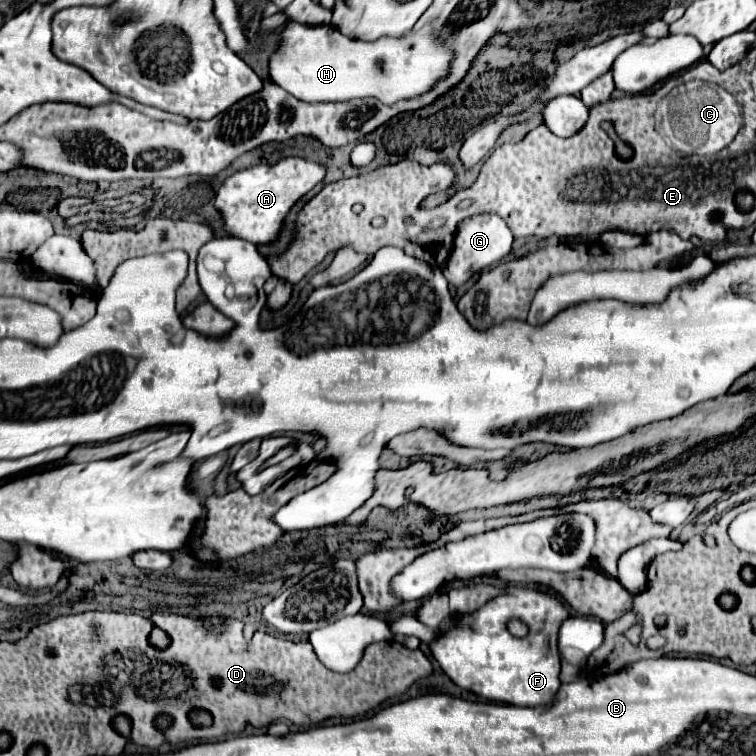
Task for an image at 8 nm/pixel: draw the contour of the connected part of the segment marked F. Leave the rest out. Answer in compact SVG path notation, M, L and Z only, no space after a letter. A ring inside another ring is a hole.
M506 585L502 593L482 605L482 609L470 615L456 615L452 627L430 643L430 651L442 671L466 691L488 701L518 707L546 705L560 689L558 629L566 617L570 617L570 611L558 593L550 589ZM512 617L528 625L530 633L524 639L508 633L506 623Z

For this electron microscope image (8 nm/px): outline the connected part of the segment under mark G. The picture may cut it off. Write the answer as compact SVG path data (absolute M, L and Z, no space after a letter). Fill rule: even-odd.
M480 213L480 215L468 217L466 221L458 223L452 253L450 253L448 261L444 265L440 265L440 269L452 285L462 285L474 273L478 273L484 267L490 267L490 265L498 263L502 257L506 257L510 253L512 239L514 237L512 237L512 231L508 229L506 221L502 221L502 217L498 217L496 213Z

